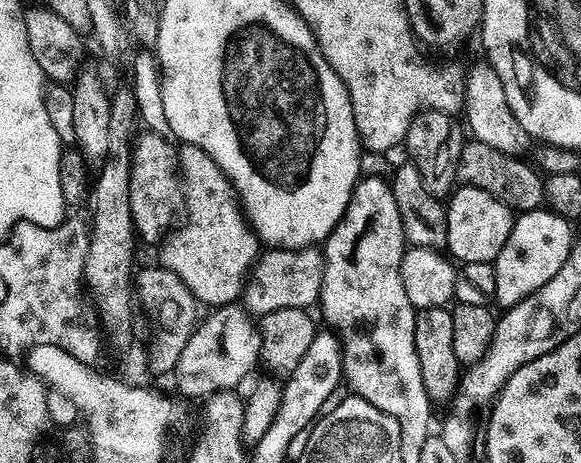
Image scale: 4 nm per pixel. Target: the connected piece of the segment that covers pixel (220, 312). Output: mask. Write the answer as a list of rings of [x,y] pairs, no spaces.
[[[238,302],[215,307],[211,312],[214,313],[207,320],[205,317],[188,338],[172,373],[179,392],[188,398],[202,400],[217,392],[237,389],[237,384],[260,364],[262,339],[255,317]]]

